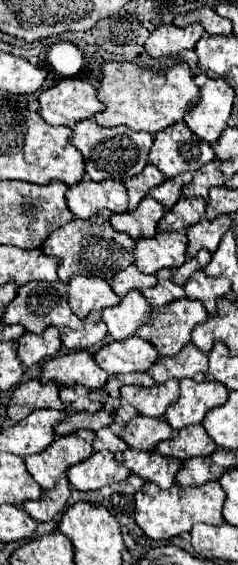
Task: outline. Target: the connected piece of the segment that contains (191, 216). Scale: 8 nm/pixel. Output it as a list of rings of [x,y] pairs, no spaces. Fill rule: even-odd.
[[[180,197],[174,209],[166,211],[166,217],[158,223],[158,231],[184,231],[190,225],[198,223],[204,217],[206,201],[204,199],[184,199]]]

